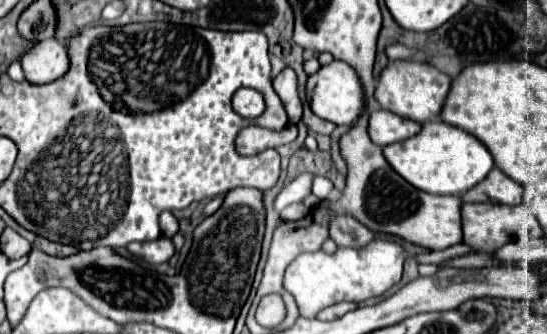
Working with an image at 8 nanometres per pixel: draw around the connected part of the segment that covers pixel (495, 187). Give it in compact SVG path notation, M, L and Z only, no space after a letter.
M493 167L493 171L485 177L485 183L477 183L477 187L473 187L473 191L467 191L467 195L461 195L461 199L473 203L493 201L503 205L519 205L523 199L523 187Z

